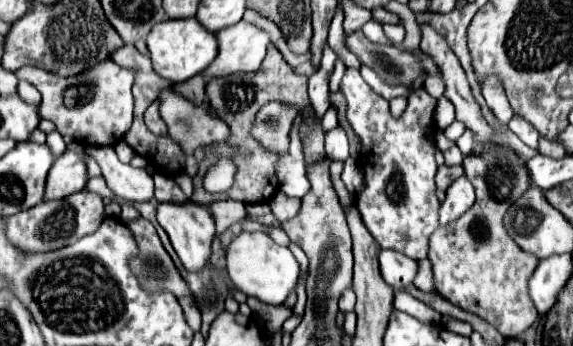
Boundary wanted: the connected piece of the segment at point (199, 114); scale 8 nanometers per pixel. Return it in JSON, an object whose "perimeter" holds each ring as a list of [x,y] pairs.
{"perimeter":[[[173,90],[163,92],[159,98],[161,98],[161,108],[159,108],[159,112],[161,112],[163,120],[165,120],[167,126],[169,126],[169,134],[173,136],[173,140],[179,140],[179,144],[183,144],[183,150],[185,150],[185,154],[187,154],[185,172],[193,178],[193,176],[197,174],[197,162],[195,162],[195,158],[193,158],[193,150],[195,150],[197,146],[201,146],[201,144],[219,144],[219,142],[225,142],[229,136],[231,136],[231,132],[229,132],[229,128],[227,128],[225,122],[221,122],[219,118],[209,116],[209,112],[207,112],[207,106],[209,106],[209,104],[207,104],[207,102],[197,108],[197,106],[193,106],[189,100],[177,96]]]}

